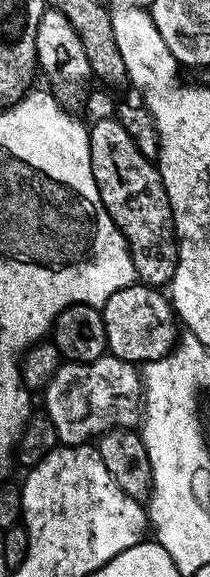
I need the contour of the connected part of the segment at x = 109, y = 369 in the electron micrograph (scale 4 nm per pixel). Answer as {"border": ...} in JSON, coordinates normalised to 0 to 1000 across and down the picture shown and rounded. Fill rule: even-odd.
{"border":[[[500,614],[424,631],[290,629],[252,653],[200,678],[210,688],[205,719],[238,724],[267,747],[267,761],[305,773],[400,773],[419,763],[471,759],[529,742],[643,744],[676,726],[676,652],[652,633],[610,631],[552,617]]]}

